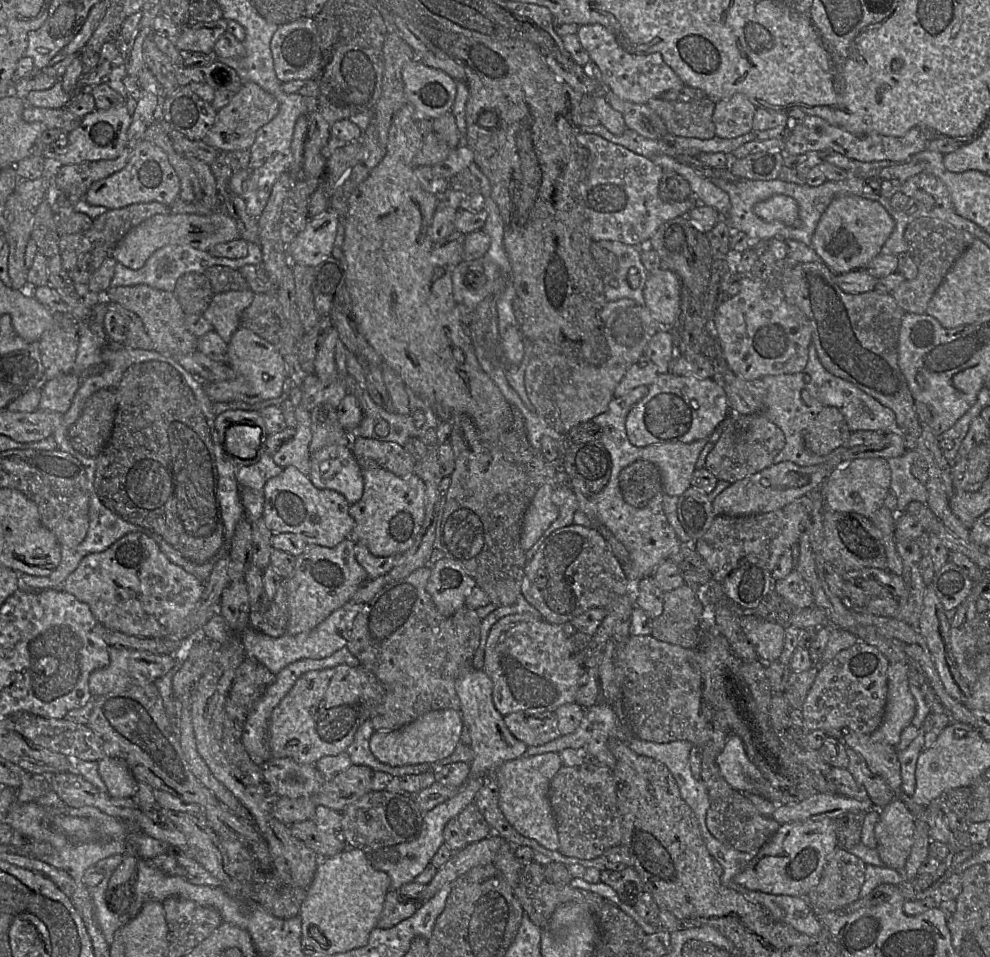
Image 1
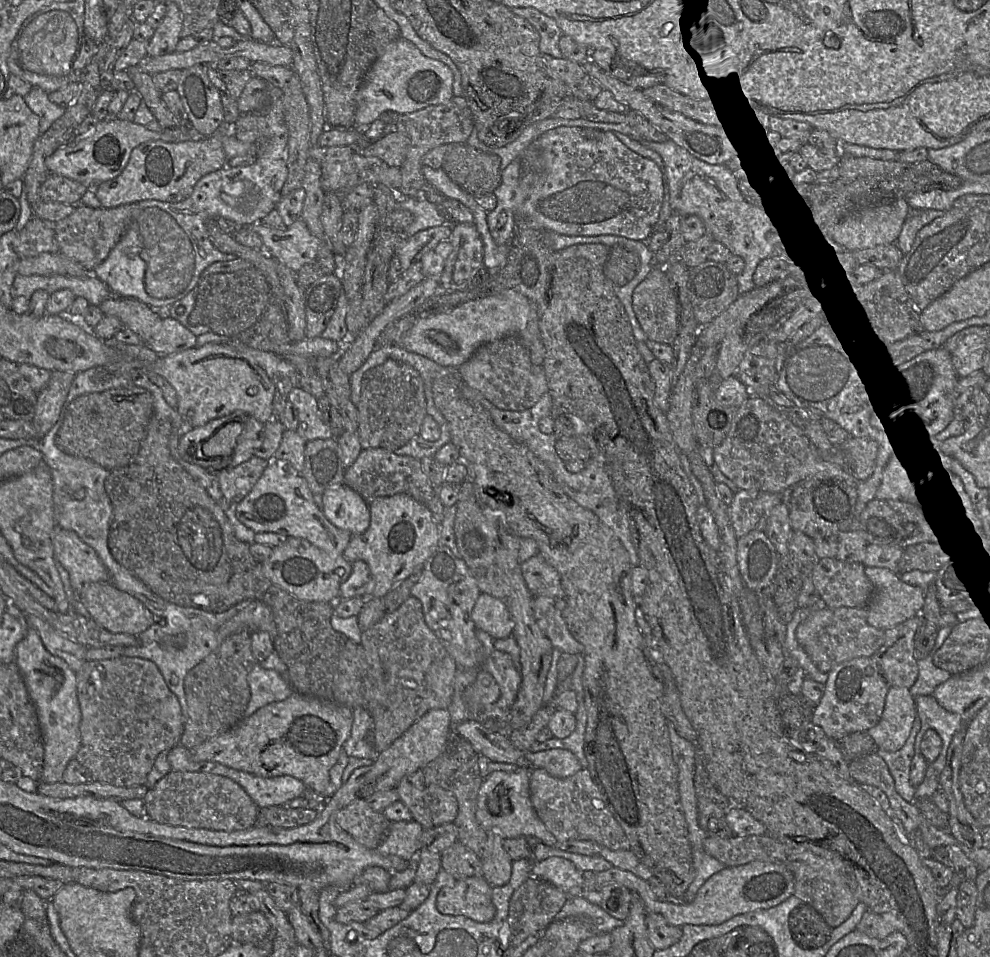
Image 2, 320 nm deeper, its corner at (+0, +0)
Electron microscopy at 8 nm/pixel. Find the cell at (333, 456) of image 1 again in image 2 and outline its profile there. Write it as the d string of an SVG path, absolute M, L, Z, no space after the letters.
M344 483L322 495L323 513L337 528L352 535L364 533L370 525L369 504Z

